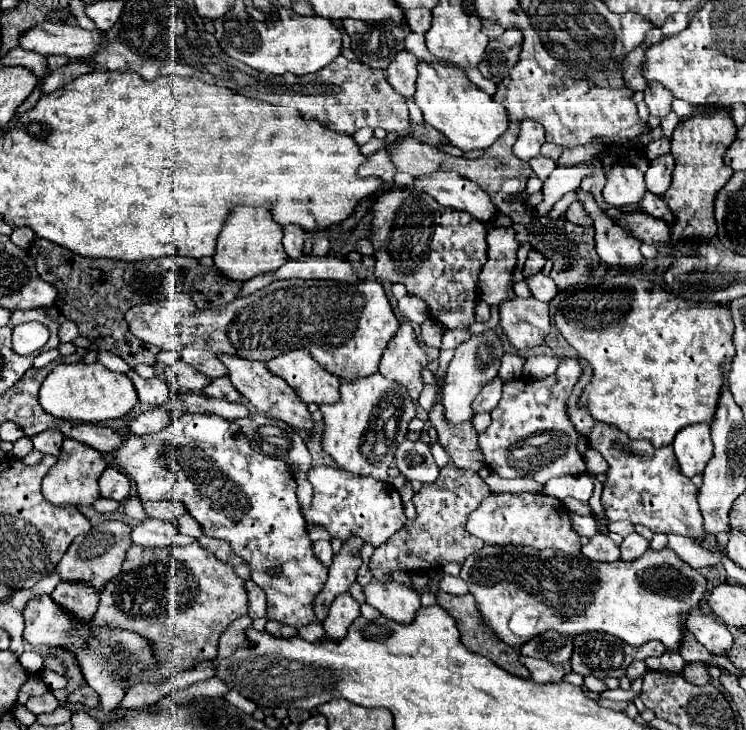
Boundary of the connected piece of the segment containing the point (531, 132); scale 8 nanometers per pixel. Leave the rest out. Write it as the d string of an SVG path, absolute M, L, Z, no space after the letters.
M523 120L517 142L513 146L513 154L521 160L531 160L533 156L539 154L543 144L545 144L545 132L543 132L541 124L537 124L533 120Z

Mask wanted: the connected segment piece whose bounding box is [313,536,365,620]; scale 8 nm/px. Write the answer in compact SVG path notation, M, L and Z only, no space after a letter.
M353 536L353 540L347 540L341 546L341 550L333 556L333 564L329 566L329 578L313 602L317 620L325 620L335 596L347 592L351 584L355 582L357 570L361 566L361 546L363 544L365 544L363 540L357 540L357 536Z

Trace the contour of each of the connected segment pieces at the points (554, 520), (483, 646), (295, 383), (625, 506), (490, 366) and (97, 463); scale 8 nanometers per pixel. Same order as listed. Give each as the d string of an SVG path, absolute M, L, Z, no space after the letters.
M491 494L485 500L481 500L475 512L469 514L467 528L485 544L533 546L537 550L555 548L571 554L577 554L581 550L579 536L571 528L567 508L553 508L549 504L549 496L545 494Z
M437 590L437 592L435 592L435 596L437 596L437 604L439 604L443 610L447 610L447 612L455 618L457 628L459 628L459 634L461 634L461 642L465 644L465 648L469 648L469 650L471 650L471 652L475 652L475 654L487 656L491 662L495 662L497 666L501 666L503 670L507 670L507 672L511 672L511 674L515 674L515 676L529 678L527 668L525 668L525 666L521 666L521 662L519 662L517 648L503 644L501 640L497 640L497 638L493 636L493 632L491 632L489 628L483 628L483 626L481 626L481 616L477 614L475 598L473 598L471 594L453 596L453 594L447 594L447 592L443 592L443 590Z
M289 350L265 362L267 370L283 378L309 404L333 404L339 398L339 378L311 358L309 350Z
M601 422L595 424L587 440L589 446L599 450L609 462L607 482L601 494L605 518L609 522L629 520L649 528L653 534L687 536L709 552L727 554L725 548L719 546L717 536L705 532L703 516L697 504L699 490L687 476L681 476L681 468L677 468L677 458L671 446L653 448L649 440L631 440L617 428Z
M491 328L485 330L483 334L473 334L469 340L465 340L463 344L455 348L455 356L447 366L447 384L443 386L443 406L445 406L445 416L449 422L459 424L473 418L471 402L481 392L481 388L497 376L503 354L505 354L503 334Z
M65 438L57 464L43 478L43 496L45 496L45 500L49 500L55 506L69 506L69 504L71 506L79 506L79 504L91 506L99 498L97 480L105 468L107 468L107 464L105 464L105 458L101 452L97 452L95 448L89 448L77 440Z

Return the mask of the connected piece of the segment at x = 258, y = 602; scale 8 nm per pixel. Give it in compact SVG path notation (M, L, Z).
M249 580L245 584L247 588L247 596L249 596L249 618L263 618L267 614L267 596L265 592L253 582Z

